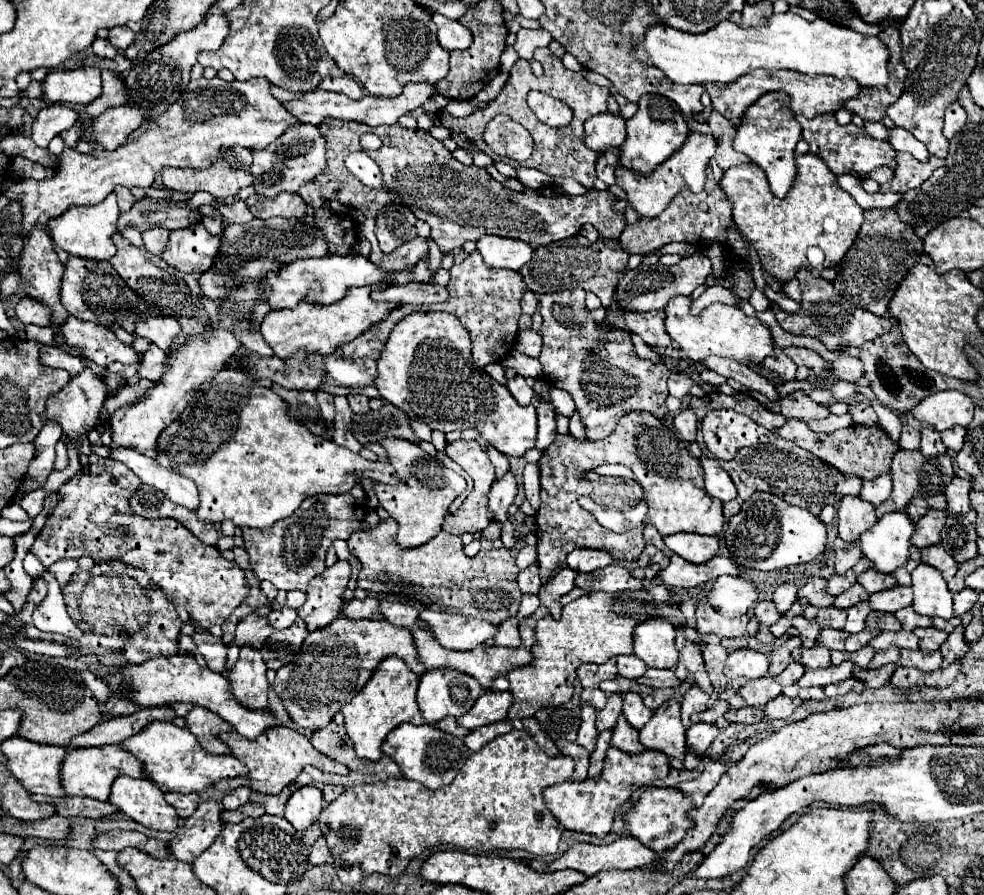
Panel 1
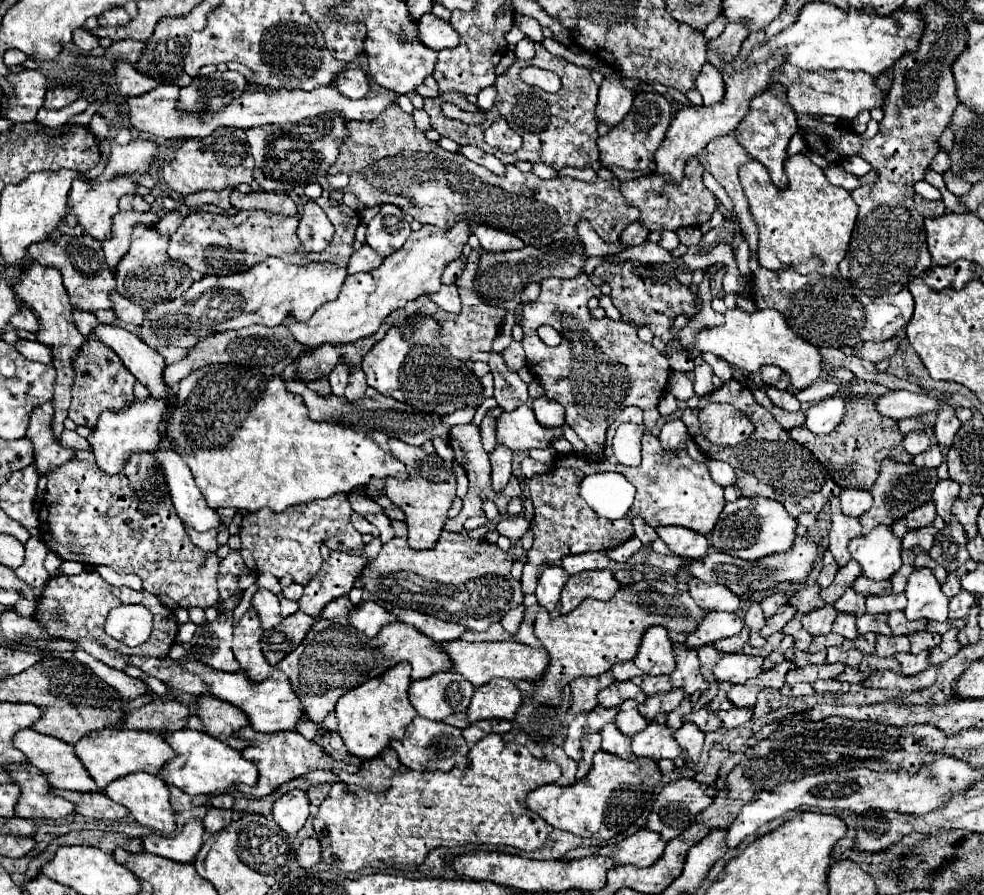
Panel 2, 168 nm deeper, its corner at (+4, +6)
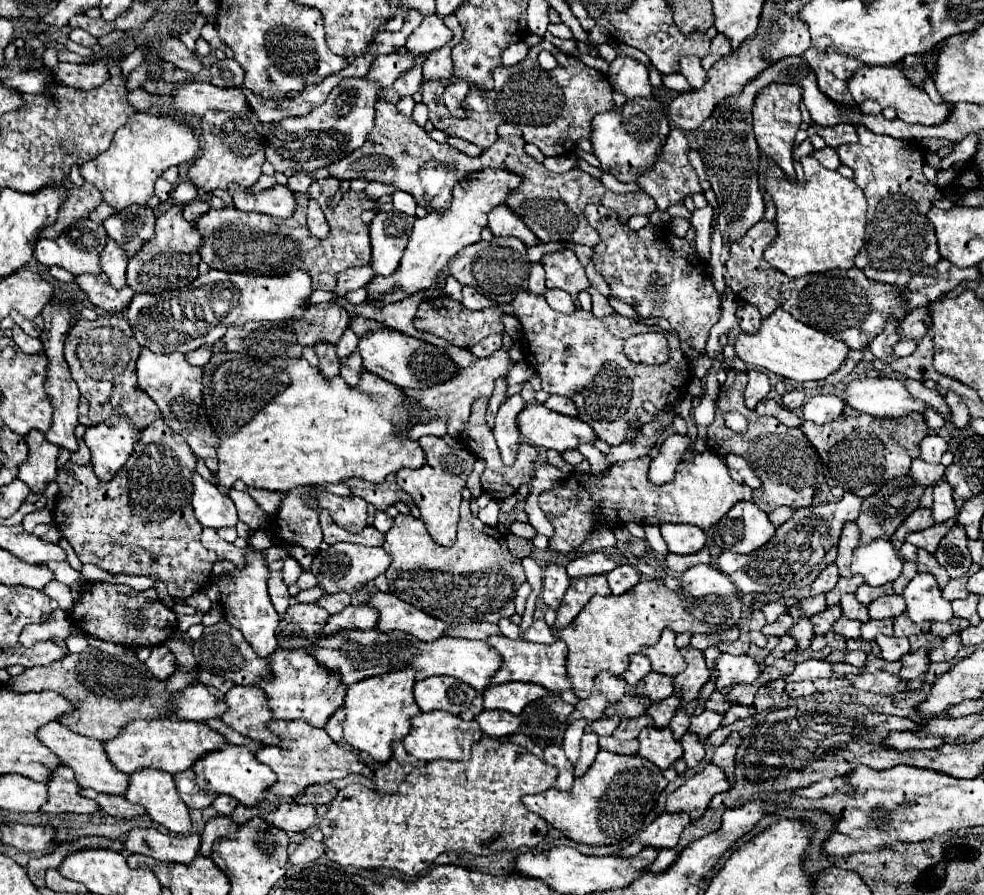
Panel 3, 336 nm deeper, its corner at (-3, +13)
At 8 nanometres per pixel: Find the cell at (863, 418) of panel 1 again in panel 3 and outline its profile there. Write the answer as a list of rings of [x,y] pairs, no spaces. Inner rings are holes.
[[[775,310],[771,316],[761,320],[757,334],[739,334],[735,342],[737,356],[749,366],[765,368],[781,378],[791,378],[795,382],[823,380],[829,374],[837,372],[849,352],[849,346],[823,334],[799,320],[795,320],[785,310]]]

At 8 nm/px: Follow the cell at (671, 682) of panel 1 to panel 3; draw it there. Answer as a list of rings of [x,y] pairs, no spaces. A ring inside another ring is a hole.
[[[649,672],[643,682],[633,686],[629,690],[631,694],[647,696],[651,702],[661,702],[663,698],[669,698],[673,694],[673,678],[657,672]]]

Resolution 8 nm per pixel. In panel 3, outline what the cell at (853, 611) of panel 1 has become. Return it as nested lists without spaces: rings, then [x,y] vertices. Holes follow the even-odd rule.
[[[839,618],[835,624],[833,624],[833,632],[835,634],[839,634],[839,636],[843,636],[843,638],[861,638],[861,632],[859,632],[859,628],[861,628],[861,622],[855,622],[855,620],[847,620],[847,618]]]

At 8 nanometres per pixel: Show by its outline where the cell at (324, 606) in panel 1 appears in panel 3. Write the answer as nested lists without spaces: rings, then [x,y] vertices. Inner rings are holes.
[[[333,544],[327,550],[319,550],[315,554],[315,560],[311,564],[311,572],[319,578],[319,586],[323,586],[329,594],[333,592],[359,592],[361,586],[375,580],[379,574],[383,574],[391,564],[391,554],[387,554],[381,546],[367,548],[361,544]]]

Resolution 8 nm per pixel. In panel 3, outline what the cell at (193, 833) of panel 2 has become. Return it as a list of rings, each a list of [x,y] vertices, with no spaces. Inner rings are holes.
[[[155,828],[131,830],[123,840],[123,850],[129,854],[145,854],[161,862],[179,862],[187,864],[199,854],[199,836],[171,836],[161,834]]]

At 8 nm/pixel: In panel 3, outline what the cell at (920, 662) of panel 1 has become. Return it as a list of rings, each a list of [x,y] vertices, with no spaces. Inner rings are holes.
[[[919,648],[917,652],[909,652],[901,658],[901,672],[899,672],[899,678],[901,680],[913,680],[913,678],[919,678],[921,674],[925,674],[925,670],[929,668],[929,656],[927,656],[927,650],[925,648]]]

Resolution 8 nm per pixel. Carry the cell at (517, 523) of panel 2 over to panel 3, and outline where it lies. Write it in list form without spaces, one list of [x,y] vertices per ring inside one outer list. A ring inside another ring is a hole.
[[[517,520],[511,524],[511,532],[513,532],[513,534],[519,534],[519,536],[523,536],[523,538],[529,538],[529,540],[535,538],[535,534],[537,534],[531,524],[527,524],[527,522],[517,522]]]

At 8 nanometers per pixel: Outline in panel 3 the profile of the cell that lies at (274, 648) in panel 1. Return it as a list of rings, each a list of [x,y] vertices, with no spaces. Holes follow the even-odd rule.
[[[293,604],[285,612],[277,628],[277,642],[281,648],[309,648],[317,632],[325,626],[329,614],[317,604]]]

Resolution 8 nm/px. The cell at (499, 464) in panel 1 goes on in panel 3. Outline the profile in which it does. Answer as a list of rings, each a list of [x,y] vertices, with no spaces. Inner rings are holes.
[[[507,376],[499,378],[495,382],[495,390],[493,390],[493,396],[489,398],[489,406],[487,406],[487,422],[489,426],[493,426],[493,420],[495,420],[495,414],[499,410],[499,406],[507,400]]]

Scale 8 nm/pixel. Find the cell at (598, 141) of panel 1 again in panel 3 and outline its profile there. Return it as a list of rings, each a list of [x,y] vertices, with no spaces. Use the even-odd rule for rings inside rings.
[[[617,56],[609,66],[607,78],[609,78],[613,90],[623,92],[629,100],[637,98],[637,96],[641,96],[641,98],[653,96],[649,68],[631,56]]]

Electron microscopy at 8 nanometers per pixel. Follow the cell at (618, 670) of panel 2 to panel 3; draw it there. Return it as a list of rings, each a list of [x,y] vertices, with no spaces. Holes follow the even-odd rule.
[[[635,654],[631,656],[631,662],[629,662],[629,668],[623,672],[623,680],[629,684],[629,686],[635,686],[639,684],[647,674],[651,672],[651,662],[645,654]]]

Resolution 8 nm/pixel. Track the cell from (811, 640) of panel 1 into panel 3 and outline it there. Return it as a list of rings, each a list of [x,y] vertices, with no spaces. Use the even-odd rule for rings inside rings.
[[[801,618],[791,630],[789,630],[789,636],[791,638],[795,638],[795,642],[797,642],[797,648],[799,650],[807,650],[809,648],[809,644],[811,644],[811,638],[815,636],[813,634],[813,626],[811,626],[811,622],[809,622],[809,618]]]

